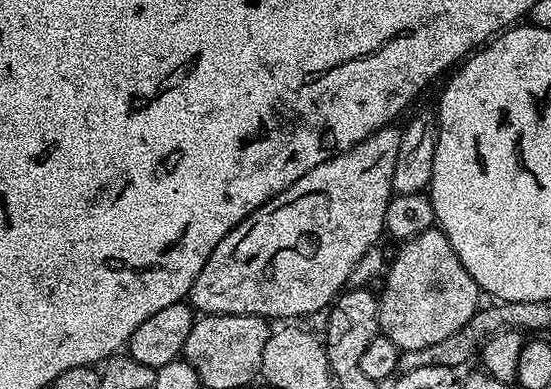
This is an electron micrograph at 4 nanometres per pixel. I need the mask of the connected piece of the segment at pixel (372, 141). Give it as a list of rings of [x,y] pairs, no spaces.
[[[384,126],[352,149],[316,165],[316,169],[304,173],[300,181],[260,205],[260,209],[240,221],[236,229],[216,245],[190,290],[191,308],[202,315],[255,315],[267,321],[298,321],[301,315],[325,312],[349,284],[356,263],[384,235],[385,213],[394,191],[392,173],[401,140],[402,133],[397,126]]]

